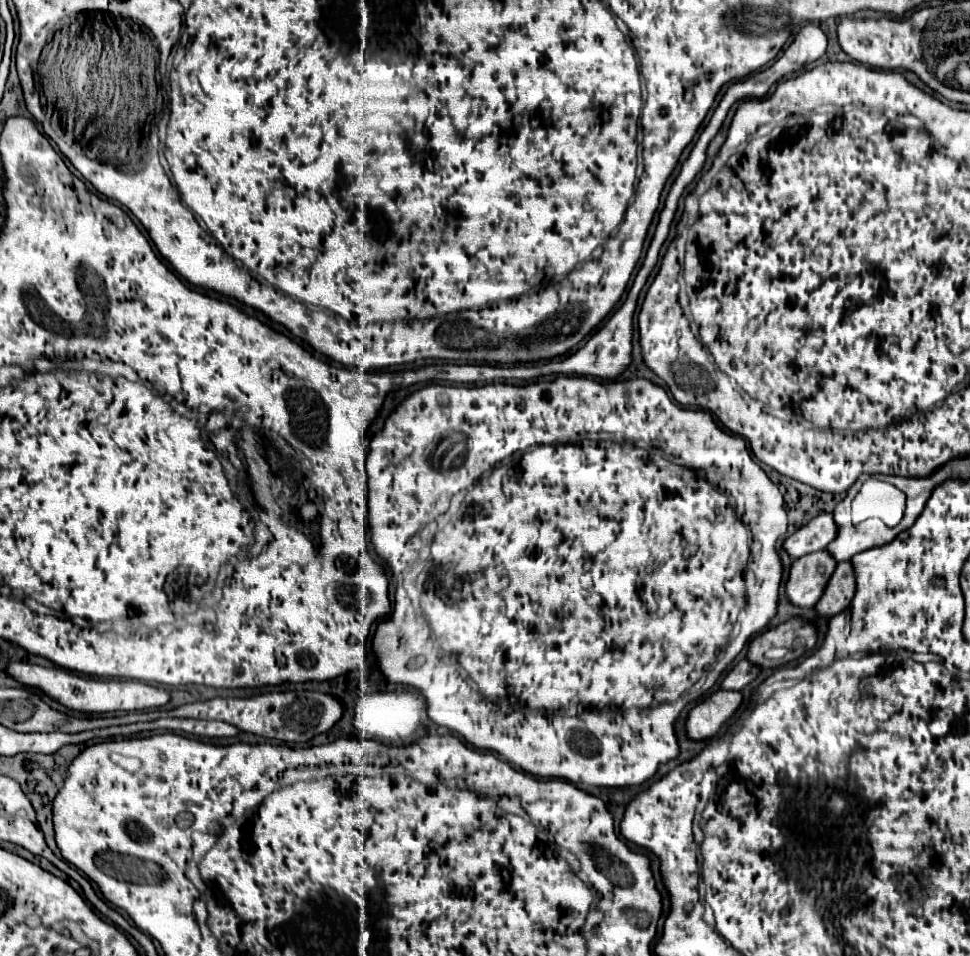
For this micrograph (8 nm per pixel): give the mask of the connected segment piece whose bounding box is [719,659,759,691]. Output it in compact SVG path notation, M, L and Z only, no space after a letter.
M739 661L727 675L725 679L721 681L721 687L719 689L725 689L725 691L741 691L745 685L749 685L759 673L759 667L751 665L749 661Z

